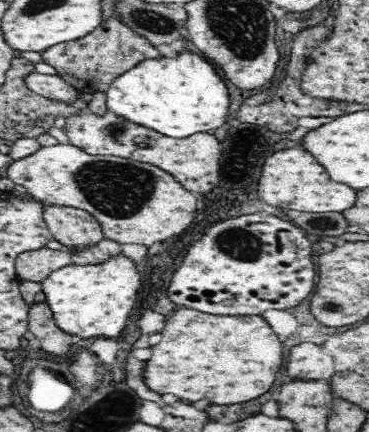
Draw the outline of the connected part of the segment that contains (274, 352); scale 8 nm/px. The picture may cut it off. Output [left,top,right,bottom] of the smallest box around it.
[145,308,283,404]

